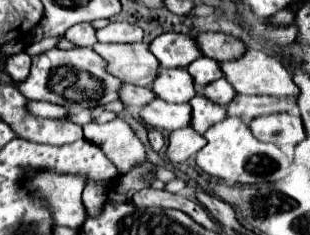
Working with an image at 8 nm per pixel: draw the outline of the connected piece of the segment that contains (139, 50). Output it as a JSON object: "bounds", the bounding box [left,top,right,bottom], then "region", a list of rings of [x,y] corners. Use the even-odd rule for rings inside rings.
{"bounds":[93,43,159,87],"region":[[[97,43],[93,49],[107,61],[109,73],[119,77],[123,83],[149,87],[159,75],[159,61],[149,51],[149,43],[127,43],[127,45],[105,45]]]}

